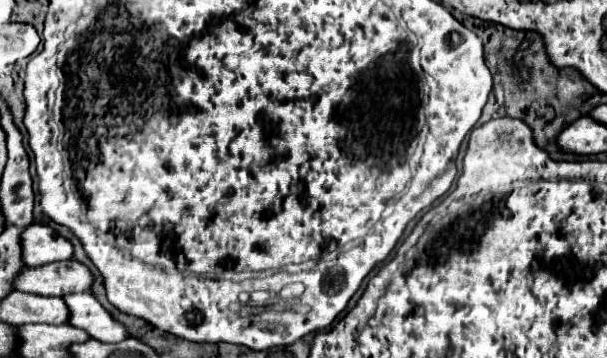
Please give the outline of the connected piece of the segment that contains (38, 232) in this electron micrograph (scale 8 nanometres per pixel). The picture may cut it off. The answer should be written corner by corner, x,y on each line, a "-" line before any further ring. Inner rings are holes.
33,223
23,231
21,239
23,261
43,261
43,265
47,265
73,257
73,243
57,235
49,225

